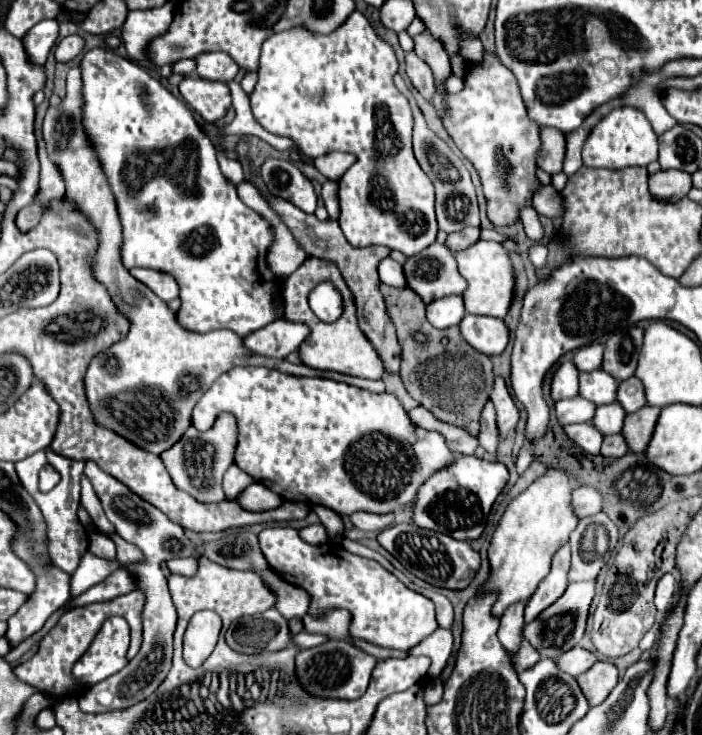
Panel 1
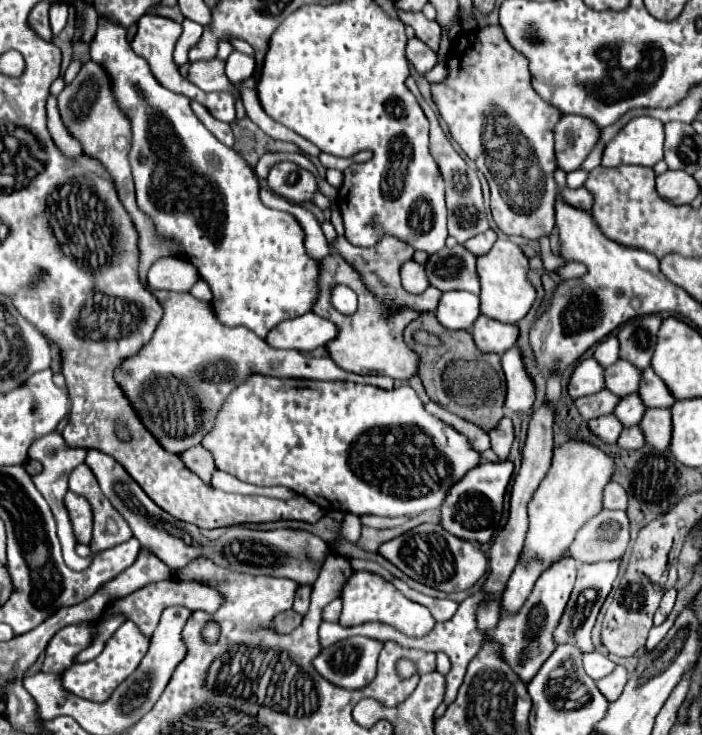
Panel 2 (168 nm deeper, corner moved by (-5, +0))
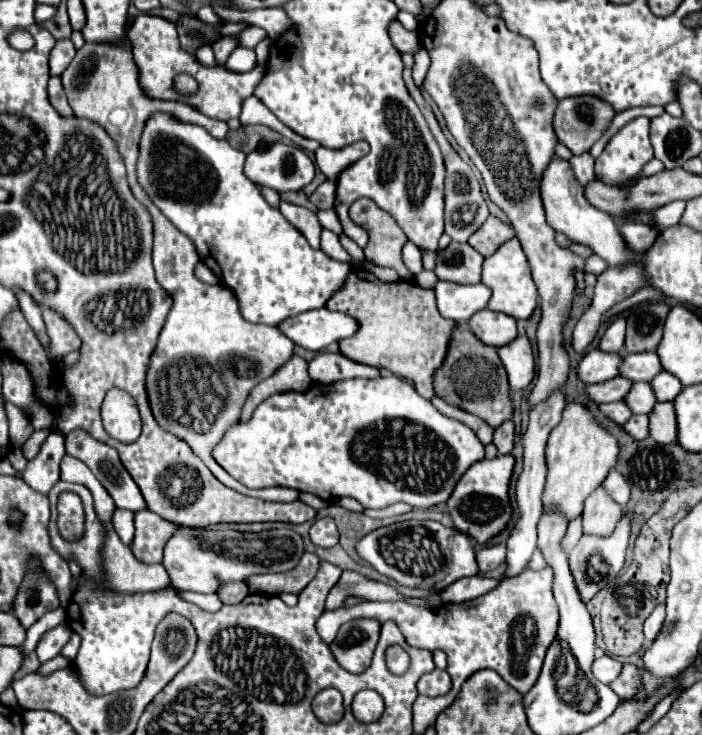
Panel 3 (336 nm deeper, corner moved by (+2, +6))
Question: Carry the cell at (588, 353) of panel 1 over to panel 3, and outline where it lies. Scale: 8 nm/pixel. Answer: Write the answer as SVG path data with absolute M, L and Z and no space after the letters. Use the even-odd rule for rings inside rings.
M618 315L604 331L604 335L600 339L600 349L602 351L620 351L624 347L624 337L626 337L626 317Z

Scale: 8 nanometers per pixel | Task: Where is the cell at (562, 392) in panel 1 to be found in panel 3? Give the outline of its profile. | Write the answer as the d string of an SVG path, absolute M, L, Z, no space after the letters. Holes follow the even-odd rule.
M592 349L584 355L578 365L578 377L584 383L602 383L620 375L620 353L606 353L600 349Z

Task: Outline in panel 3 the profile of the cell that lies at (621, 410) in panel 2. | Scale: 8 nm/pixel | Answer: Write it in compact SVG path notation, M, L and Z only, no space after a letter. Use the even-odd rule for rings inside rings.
M634 383L624 401L632 407L632 413L650 413L656 405L656 395L650 383Z

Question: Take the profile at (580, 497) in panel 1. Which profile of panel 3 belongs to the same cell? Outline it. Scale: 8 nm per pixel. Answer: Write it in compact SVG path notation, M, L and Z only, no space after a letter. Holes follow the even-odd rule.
M612 469L612 471L608 473L606 481L604 481L604 487L606 487L608 495L610 495L616 503L620 503L622 507L626 507L626 503L628 503L628 499L630 499L630 485L628 485L628 481L624 479L624 475L620 475L616 469Z

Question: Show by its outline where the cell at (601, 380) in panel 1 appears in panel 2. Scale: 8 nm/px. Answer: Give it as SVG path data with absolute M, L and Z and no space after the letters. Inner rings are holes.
M617 361L615 365L605 369L605 389L615 393L617 397L625 397L637 391L641 371L629 365L627 361Z

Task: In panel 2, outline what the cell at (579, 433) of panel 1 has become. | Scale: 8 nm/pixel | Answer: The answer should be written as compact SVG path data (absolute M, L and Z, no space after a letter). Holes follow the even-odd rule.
M603 415L597 419L587 421L587 427L591 429L593 435L597 435L603 443L615 443L619 433L621 433L621 423L617 421L615 415Z

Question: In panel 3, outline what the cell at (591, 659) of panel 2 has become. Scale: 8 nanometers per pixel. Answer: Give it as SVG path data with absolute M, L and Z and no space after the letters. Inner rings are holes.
M608 655L596 659L594 665L592 665L594 677L596 677L598 681L606 683L606 685L610 685L610 683L620 675L620 671L622 671L622 663L616 661L616 659L612 659L612 657L608 657Z

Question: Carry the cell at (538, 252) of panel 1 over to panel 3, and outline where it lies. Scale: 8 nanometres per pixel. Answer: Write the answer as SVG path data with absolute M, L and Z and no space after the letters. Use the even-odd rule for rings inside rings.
M592 255L592 257L586 259L586 273L596 273L596 275L600 275L606 267L608 267L606 261L604 261L602 257L598 257L598 255Z

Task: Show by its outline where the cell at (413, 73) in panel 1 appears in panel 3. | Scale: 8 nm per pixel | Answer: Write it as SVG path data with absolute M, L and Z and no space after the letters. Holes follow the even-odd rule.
M394 19L394 21L390 23L388 33L390 33L390 39L392 39L392 43L394 43L394 47L396 47L398 51L416 53L416 51L420 49L418 33L416 33L416 31L406 31L398 19Z

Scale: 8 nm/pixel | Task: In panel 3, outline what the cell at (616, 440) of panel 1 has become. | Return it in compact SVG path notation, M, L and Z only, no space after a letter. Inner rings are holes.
M632 415L632 419L624 423L624 429L634 439L646 439L648 437L648 415Z

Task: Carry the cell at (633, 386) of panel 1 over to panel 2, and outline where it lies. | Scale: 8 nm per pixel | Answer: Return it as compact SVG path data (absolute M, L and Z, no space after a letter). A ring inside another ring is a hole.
M645 369L641 383L639 383L639 397L645 407L671 407L675 399L671 397L669 389L663 381L653 373L653 369Z

